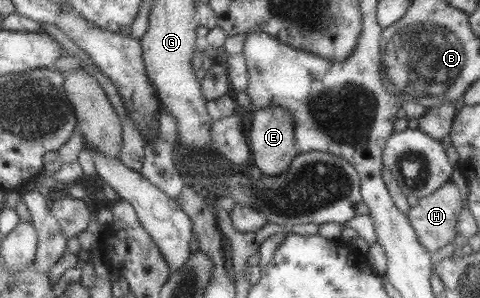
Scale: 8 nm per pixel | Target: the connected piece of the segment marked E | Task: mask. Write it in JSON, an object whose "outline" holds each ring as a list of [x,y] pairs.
{"outline":[[[266,106],[252,114],[252,126],[248,132],[248,140],[253,166],[256,166],[263,176],[282,175],[289,169],[298,154],[294,142],[294,119],[288,110],[280,106]]]}

